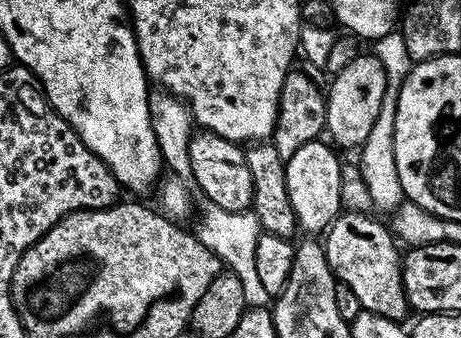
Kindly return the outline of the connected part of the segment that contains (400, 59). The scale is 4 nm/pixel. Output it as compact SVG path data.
M391 32L373 39L372 53L380 60L384 68L384 100L380 104L380 116L376 116L376 124L372 124L372 132L368 132L368 140L360 147L362 154L356 159L358 171L362 173L364 184L370 193L371 203L382 210L393 212L402 205L404 195L400 188L400 172L396 172L396 148L394 147L394 125L396 124L396 100L400 96L400 88L408 76L412 59L408 52L408 44L404 44L401 32Z

